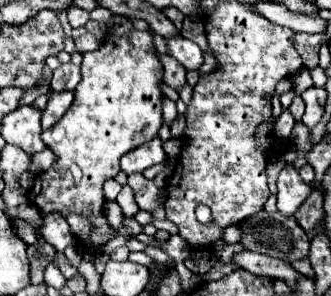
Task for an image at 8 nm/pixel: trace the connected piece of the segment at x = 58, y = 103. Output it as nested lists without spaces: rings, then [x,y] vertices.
[[[51,92],[49,102],[43,110],[43,118],[41,118],[43,130],[51,128],[69,110],[71,102],[73,102],[73,92]]]

